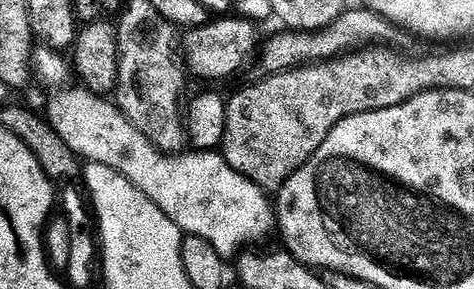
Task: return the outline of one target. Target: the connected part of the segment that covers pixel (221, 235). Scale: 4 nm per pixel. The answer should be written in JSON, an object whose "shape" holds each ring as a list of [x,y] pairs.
{"shape":[[[86,88],[78,89],[50,100],[48,121],[78,158],[107,164],[107,168],[115,168],[115,172],[127,176],[127,180],[142,190],[186,235],[209,241],[219,256],[229,260],[256,234],[274,227],[275,206],[270,195],[247,180],[247,176],[235,172],[235,168],[227,164],[224,153],[162,154],[125,118],[120,106]]]}

